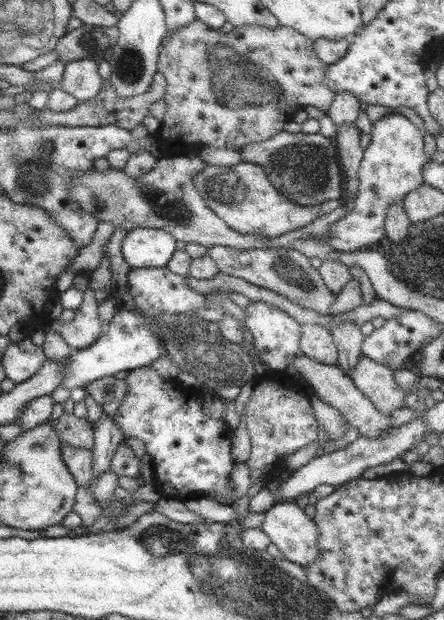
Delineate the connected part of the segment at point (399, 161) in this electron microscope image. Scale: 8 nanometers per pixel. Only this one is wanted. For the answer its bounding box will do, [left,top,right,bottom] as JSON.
[317,113,426,252]

